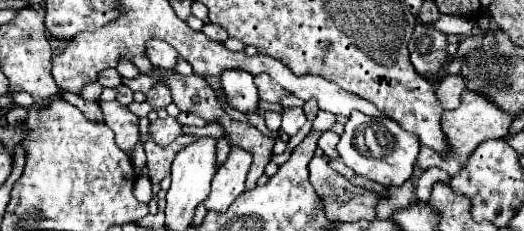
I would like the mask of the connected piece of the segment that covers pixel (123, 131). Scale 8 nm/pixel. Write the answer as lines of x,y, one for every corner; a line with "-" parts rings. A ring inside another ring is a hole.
108,101
102,103
102,113
104,113
104,121
106,125
116,133
116,143
122,151
132,153
136,143
138,143
138,117
134,113
130,113
124,105
120,105
118,101

